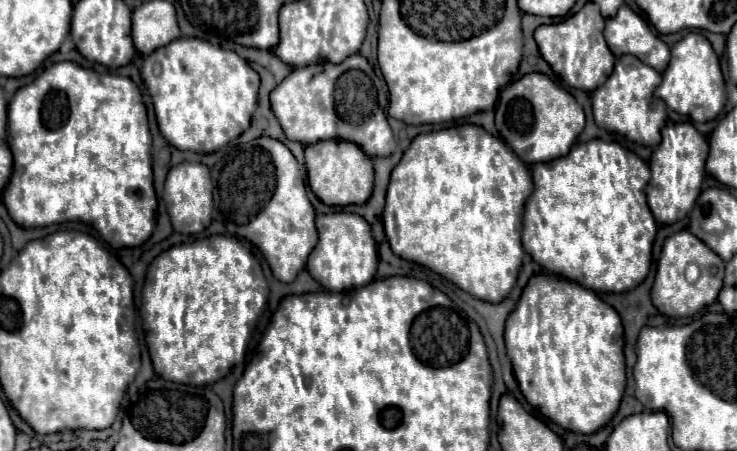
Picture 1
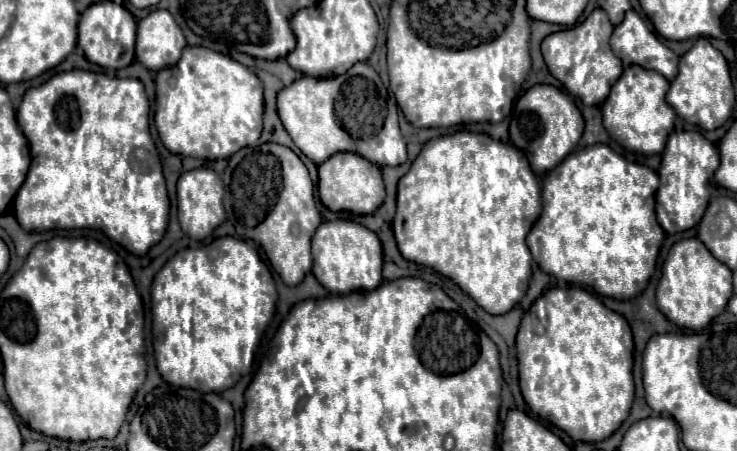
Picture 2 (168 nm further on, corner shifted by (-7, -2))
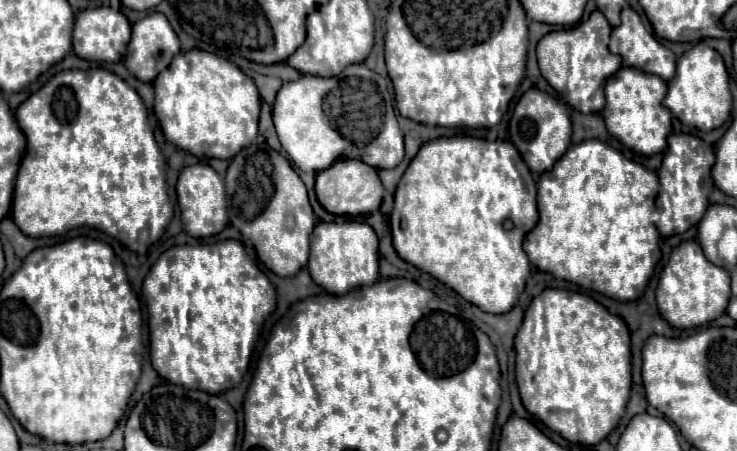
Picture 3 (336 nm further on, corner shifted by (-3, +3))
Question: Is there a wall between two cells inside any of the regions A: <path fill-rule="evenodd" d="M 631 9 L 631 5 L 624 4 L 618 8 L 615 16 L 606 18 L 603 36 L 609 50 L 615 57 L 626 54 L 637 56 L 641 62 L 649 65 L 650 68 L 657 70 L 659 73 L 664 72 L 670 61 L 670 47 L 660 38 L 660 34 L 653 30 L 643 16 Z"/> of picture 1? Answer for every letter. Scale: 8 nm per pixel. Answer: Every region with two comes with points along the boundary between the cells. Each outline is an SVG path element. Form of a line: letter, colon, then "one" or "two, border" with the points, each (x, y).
A: one

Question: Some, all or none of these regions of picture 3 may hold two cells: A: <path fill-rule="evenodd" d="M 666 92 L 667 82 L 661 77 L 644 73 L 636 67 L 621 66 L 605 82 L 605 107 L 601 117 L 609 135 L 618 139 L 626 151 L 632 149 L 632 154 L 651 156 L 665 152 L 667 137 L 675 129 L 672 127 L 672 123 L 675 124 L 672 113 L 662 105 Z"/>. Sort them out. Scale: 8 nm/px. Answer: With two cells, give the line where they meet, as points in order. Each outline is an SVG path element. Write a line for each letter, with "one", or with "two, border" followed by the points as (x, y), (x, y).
A: one

